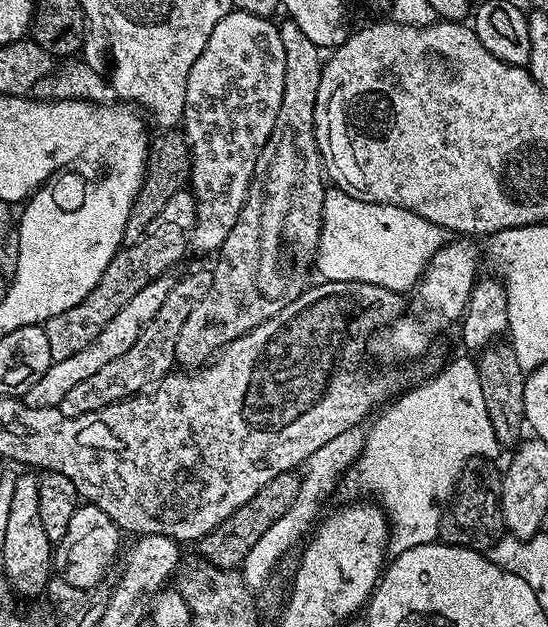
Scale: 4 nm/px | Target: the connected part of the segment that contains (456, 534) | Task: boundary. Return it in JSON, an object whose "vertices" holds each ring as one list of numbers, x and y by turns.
{"vertices":[[495,465,489,468,484,478,480,478,480,474,460,471,440,524,440,538,447,545,487,552,500,539,505,529,504,517,500,515,500,480,501,475]]}

